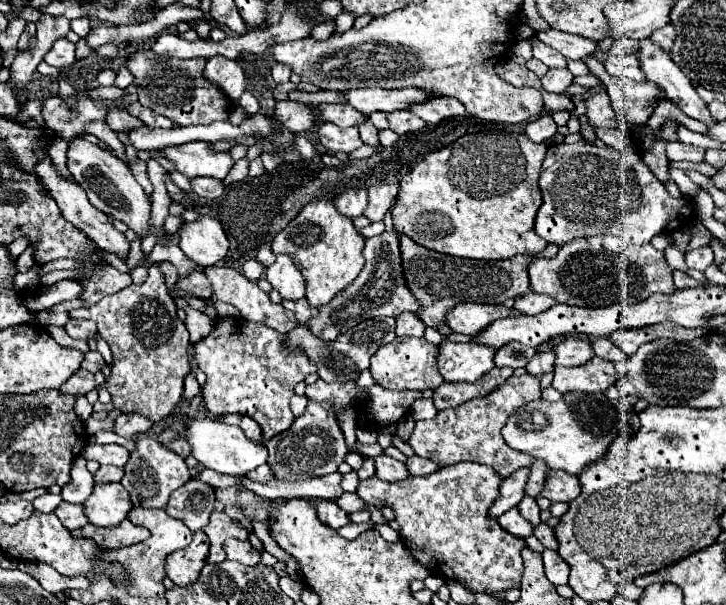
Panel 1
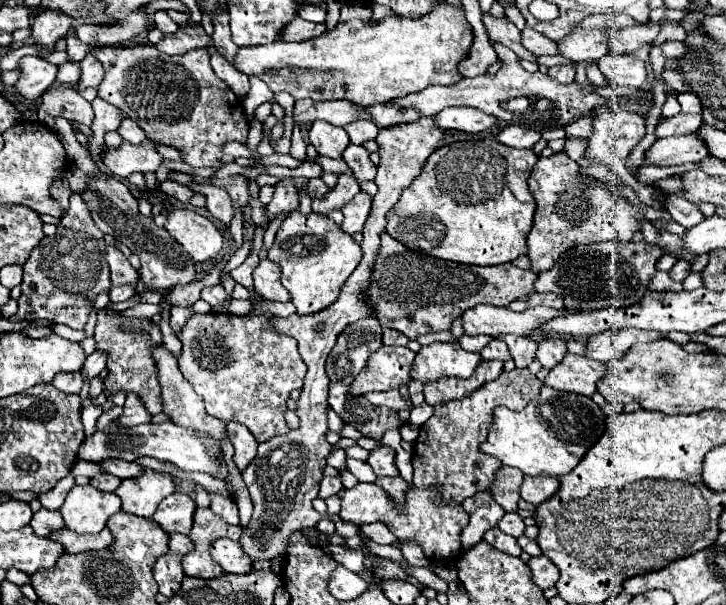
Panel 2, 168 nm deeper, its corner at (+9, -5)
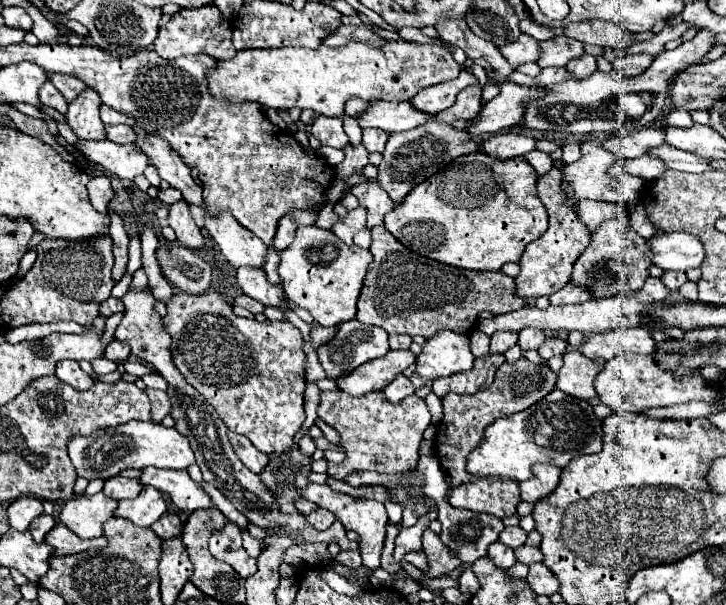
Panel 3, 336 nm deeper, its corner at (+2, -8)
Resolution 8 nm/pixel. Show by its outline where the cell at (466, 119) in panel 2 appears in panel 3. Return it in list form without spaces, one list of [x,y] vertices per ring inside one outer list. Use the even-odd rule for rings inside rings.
[[[513,82],[501,84],[501,94],[495,96],[487,106],[481,108],[481,114],[467,128],[469,134],[497,134],[505,128],[519,124],[525,116],[525,102],[541,100],[547,92],[533,86],[519,86]]]

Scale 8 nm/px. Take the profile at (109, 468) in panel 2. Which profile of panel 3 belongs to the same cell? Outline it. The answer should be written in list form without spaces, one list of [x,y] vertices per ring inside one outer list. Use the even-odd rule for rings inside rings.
[[[145,468],[141,478],[143,484],[155,486],[157,490],[165,492],[171,496],[173,504],[179,510],[207,510],[207,508],[215,508],[213,500],[209,498],[209,494],[191,480],[191,476],[187,474],[187,470],[163,470],[163,468]]]

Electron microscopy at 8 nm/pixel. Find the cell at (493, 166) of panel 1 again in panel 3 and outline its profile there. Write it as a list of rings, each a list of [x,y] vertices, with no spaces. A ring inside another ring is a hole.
[[[483,152],[467,154],[453,160],[441,174],[433,174],[415,186],[407,198],[385,216],[383,226],[401,244],[431,260],[465,270],[499,270],[507,262],[517,262],[525,246],[547,230],[547,210],[537,198],[537,178],[537,172],[523,158],[499,162]]]

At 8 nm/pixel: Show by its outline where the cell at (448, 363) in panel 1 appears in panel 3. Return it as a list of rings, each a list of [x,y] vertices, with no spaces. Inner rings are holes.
[[[445,330],[427,338],[423,352],[415,362],[415,372],[423,380],[437,380],[441,376],[469,372],[473,362],[475,356],[469,350],[469,336]]]

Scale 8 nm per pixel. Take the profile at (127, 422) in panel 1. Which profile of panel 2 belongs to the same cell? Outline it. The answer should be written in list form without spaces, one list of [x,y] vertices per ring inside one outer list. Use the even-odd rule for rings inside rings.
[[[130,393],[126,397],[124,407],[122,407],[122,415],[114,423],[126,425],[126,427],[134,427],[134,425],[140,425],[140,423],[150,423],[150,415],[144,409],[144,405],[140,403],[140,399],[134,393]]]

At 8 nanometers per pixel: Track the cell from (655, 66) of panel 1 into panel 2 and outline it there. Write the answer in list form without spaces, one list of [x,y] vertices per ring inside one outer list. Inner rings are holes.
[[[668,93],[668,95],[666,95],[666,101],[664,101],[664,105],[662,105],[662,115],[664,115],[664,117],[672,117],[672,115],[676,115],[676,113],[680,113],[680,103],[676,101],[676,95],[674,95],[674,93]]]

